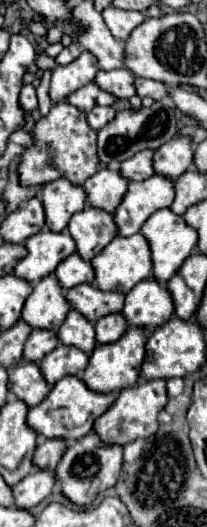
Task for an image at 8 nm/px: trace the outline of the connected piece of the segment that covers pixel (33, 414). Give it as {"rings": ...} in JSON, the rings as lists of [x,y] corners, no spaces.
{"rings":[[[63,377],[61,381],[57,381],[53,385],[53,389],[49,391],[49,395],[35,407],[29,409],[27,415],[27,425],[29,429],[33,429],[35,433],[47,437],[47,439],[63,439],[63,441],[75,441],[79,437],[85,437],[91,429],[97,417],[101,417],[109,407],[111,401],[115,401],[115,393],[95,393],[91,389],[87,389],[87,385],[77,379],[77,377]]]}

